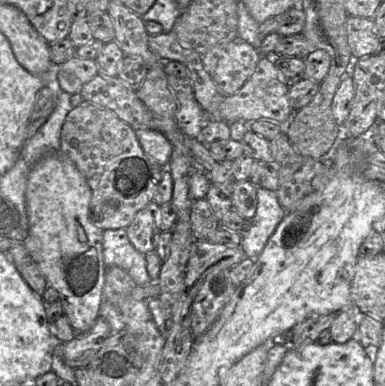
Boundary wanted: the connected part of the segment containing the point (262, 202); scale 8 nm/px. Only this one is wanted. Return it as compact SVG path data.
M257 187L256 214L242 236L241 248L247 258L258 258L269 238L287 214L280 205L275 191Z

